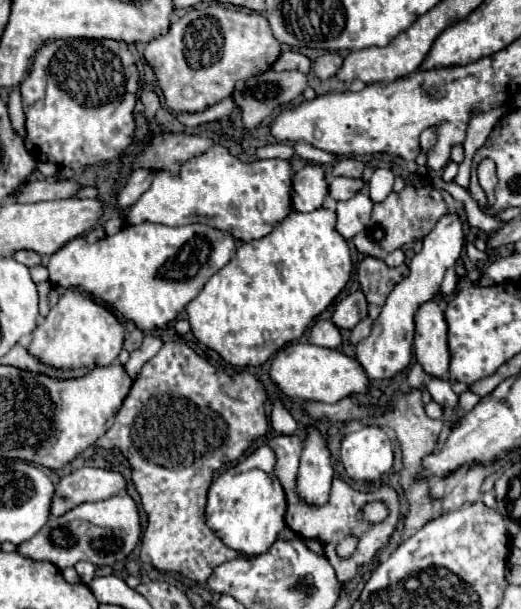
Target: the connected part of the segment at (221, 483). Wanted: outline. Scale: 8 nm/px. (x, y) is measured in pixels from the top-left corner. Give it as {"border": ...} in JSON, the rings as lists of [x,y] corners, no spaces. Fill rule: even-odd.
{"border":[[[269,446],[257,448],[247,460],[223,472],[209,488],[205,506],[205,524],[229,548],[245,554],[259,556],[271,548],[277,534],[285,528],[285,494],[273,474],[277,456]]]}

